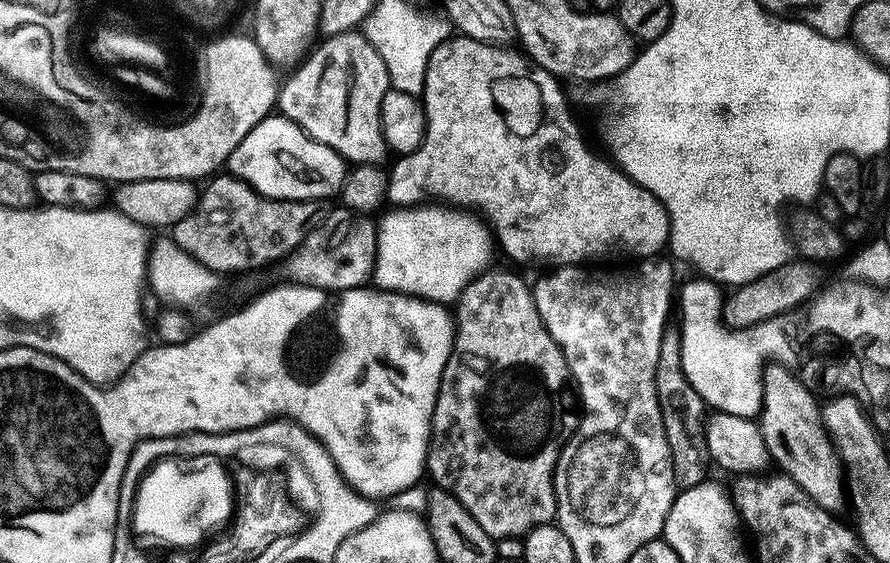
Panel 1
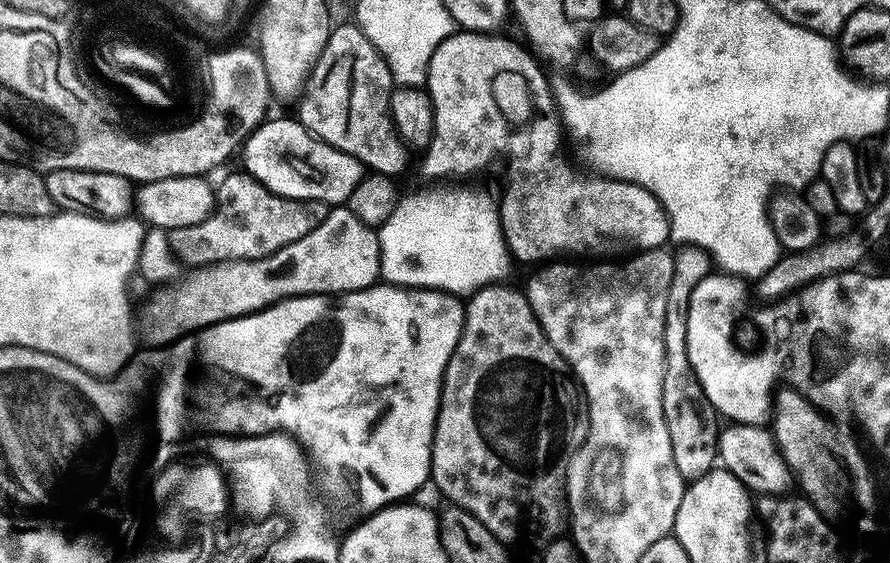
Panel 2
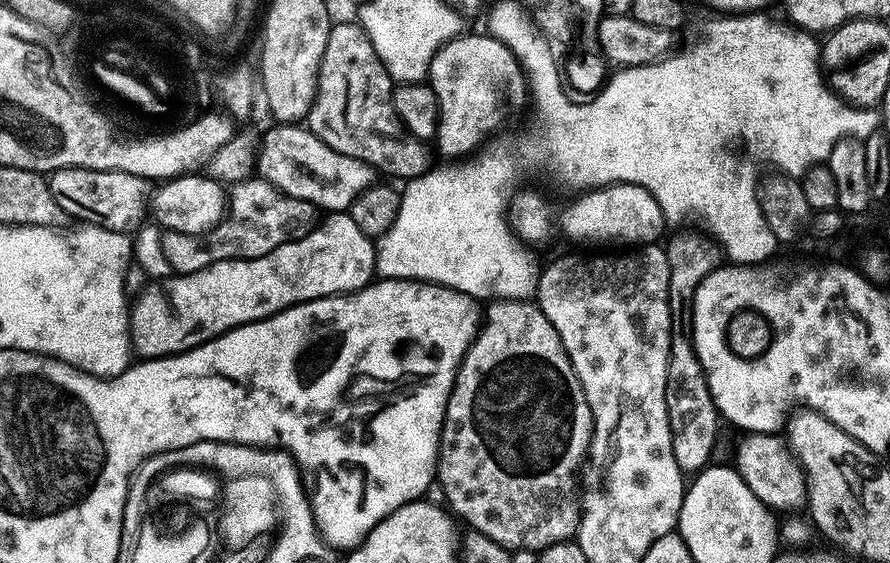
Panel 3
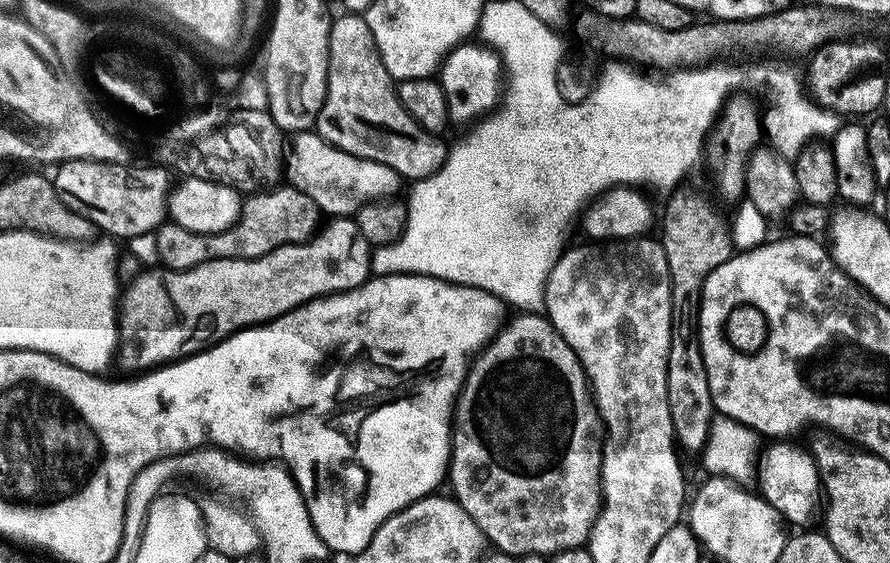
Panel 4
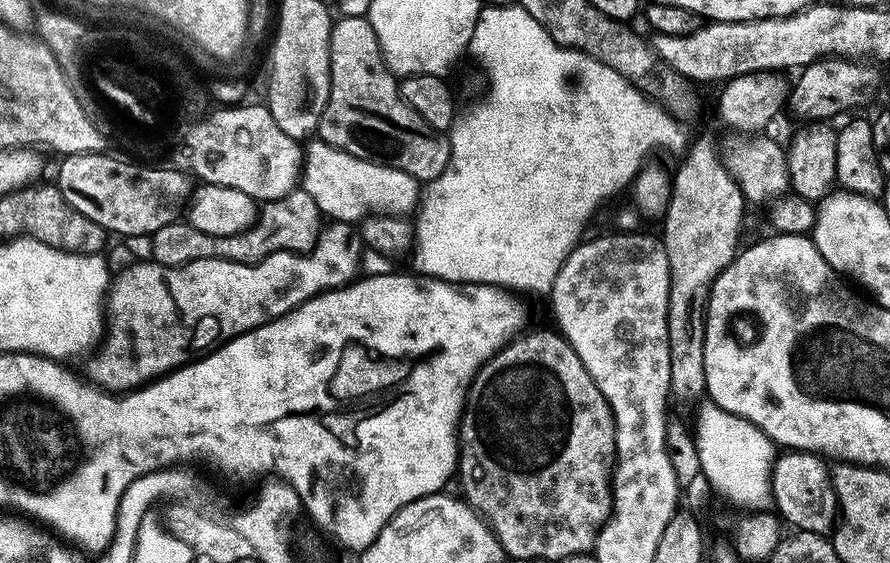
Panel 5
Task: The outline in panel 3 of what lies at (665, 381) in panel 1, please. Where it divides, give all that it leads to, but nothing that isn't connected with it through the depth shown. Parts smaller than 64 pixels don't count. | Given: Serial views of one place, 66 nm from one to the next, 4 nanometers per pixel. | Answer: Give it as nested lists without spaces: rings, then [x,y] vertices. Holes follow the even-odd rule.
[[[701,235],[676,236],[666,244],[670,262],[668,305],[672,323],[666,378],[666,414],[670,422],[674,458],[678,462],[680,471],[685,474],[703,472],[709,467],[711,460],[708,459],[716,448],[716,435],[720,432],[720,424],[722,425],[722,417],[716,410],[704,367],[692,341],[692,307],[696,297],[696,287],[718,267],[722,260],[721,249],[707,235]]]

